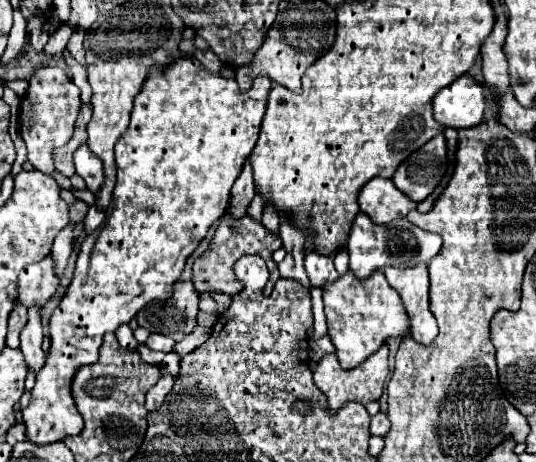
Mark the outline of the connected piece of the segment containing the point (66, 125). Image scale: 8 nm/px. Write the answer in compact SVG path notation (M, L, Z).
M47 67L33 73L29 79L29 89L21 101L21 113L19 113L19 129L21 137L29 151L29 161L35 169L51 175L55 171L51 151L55 147L63 147L73 135L73 125L79 113L79 89L71 81L71 77L59 69L59 67Z

